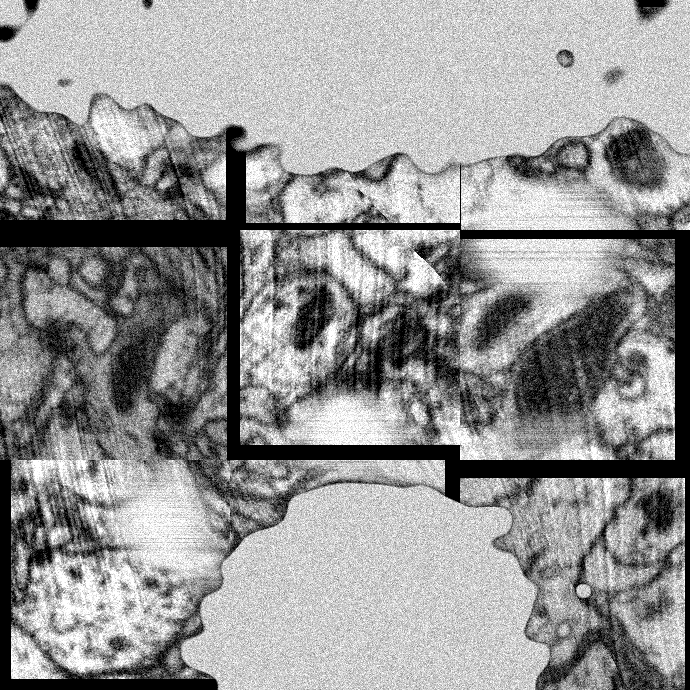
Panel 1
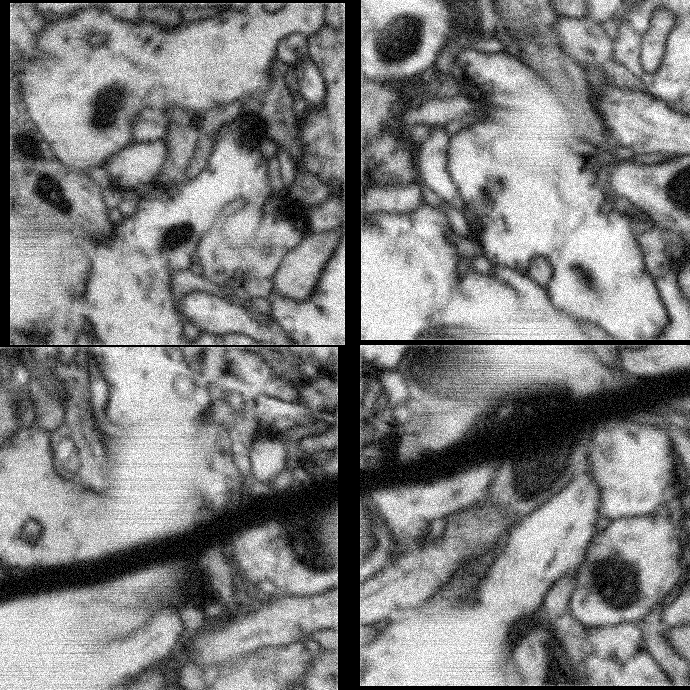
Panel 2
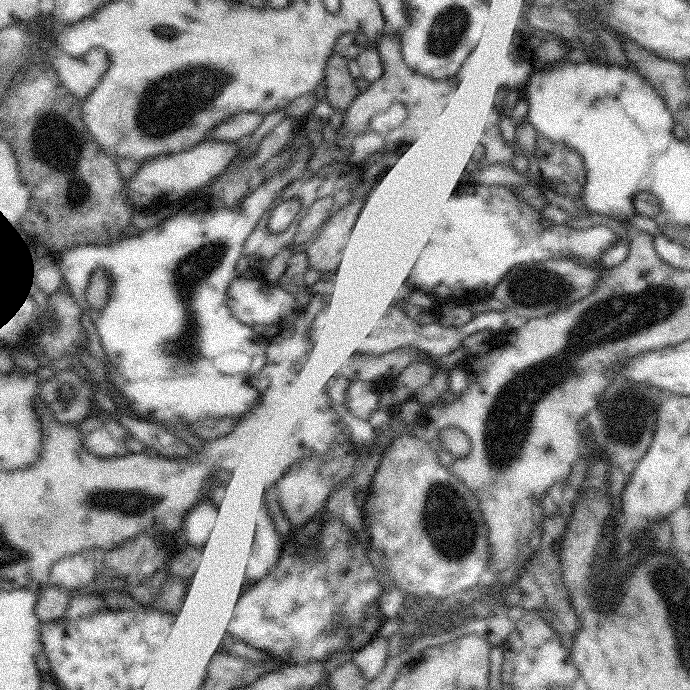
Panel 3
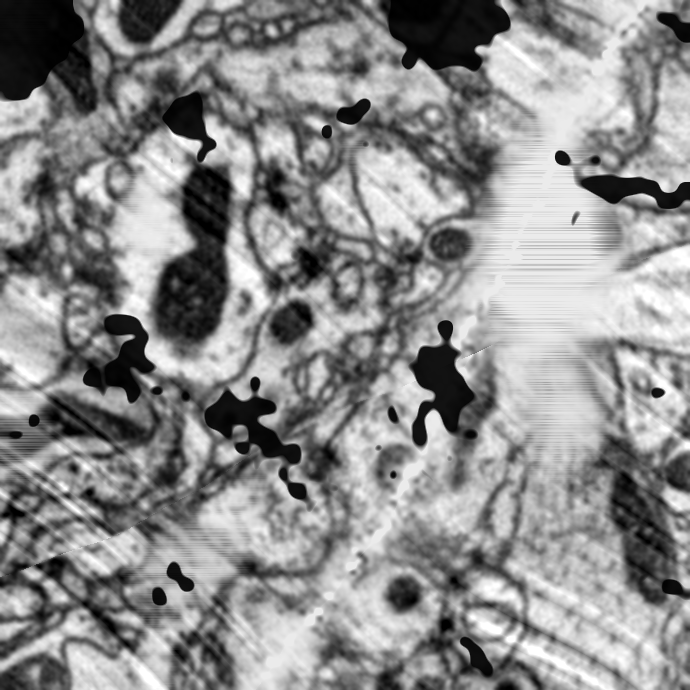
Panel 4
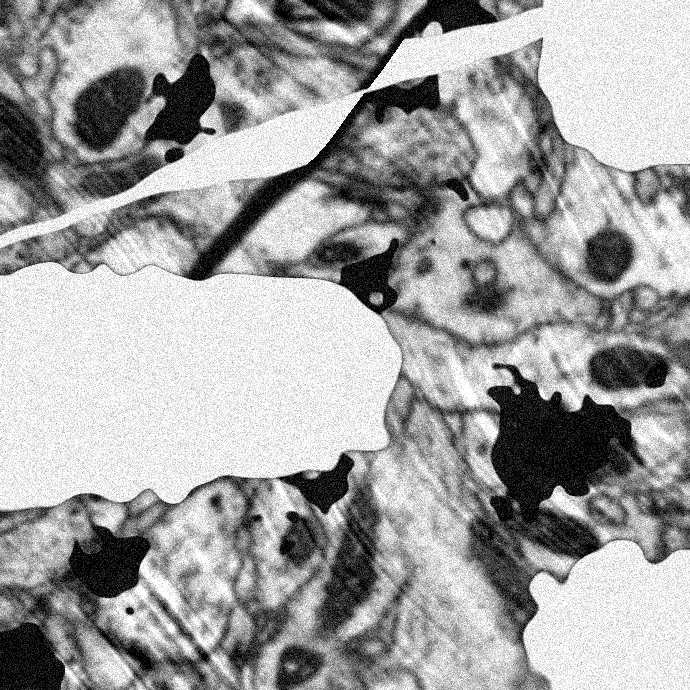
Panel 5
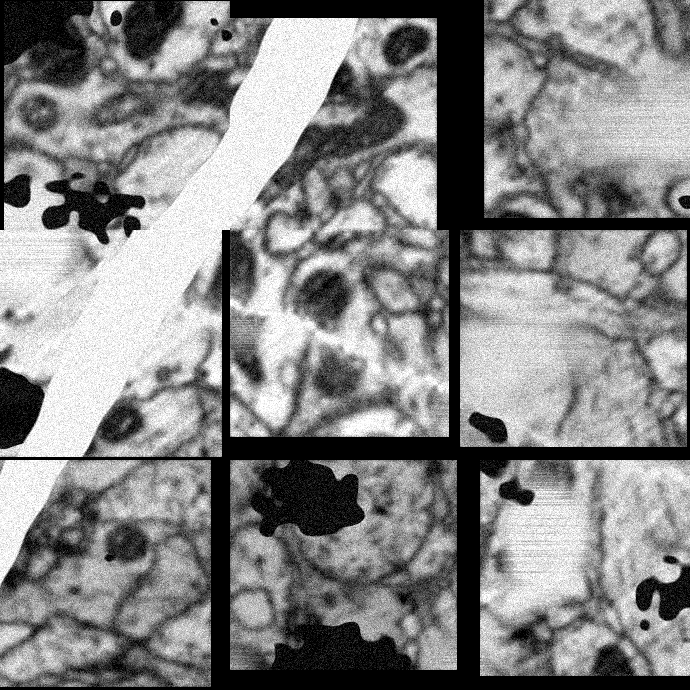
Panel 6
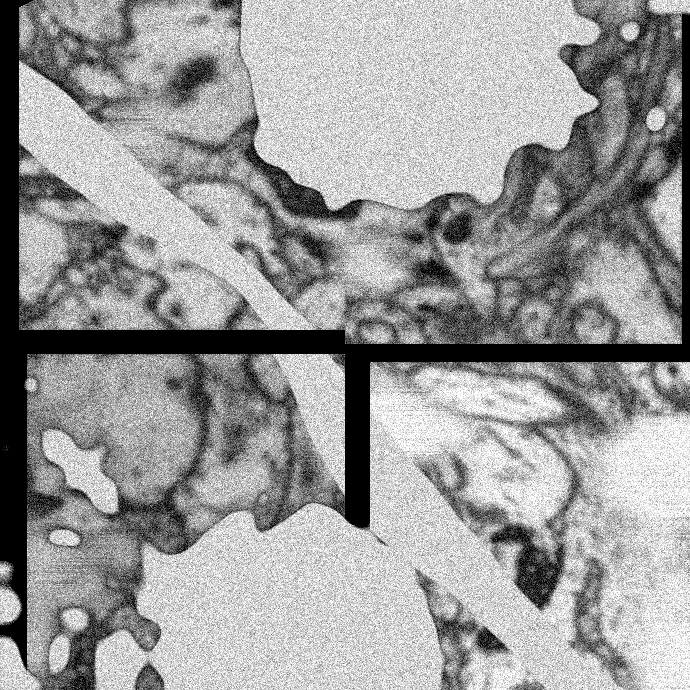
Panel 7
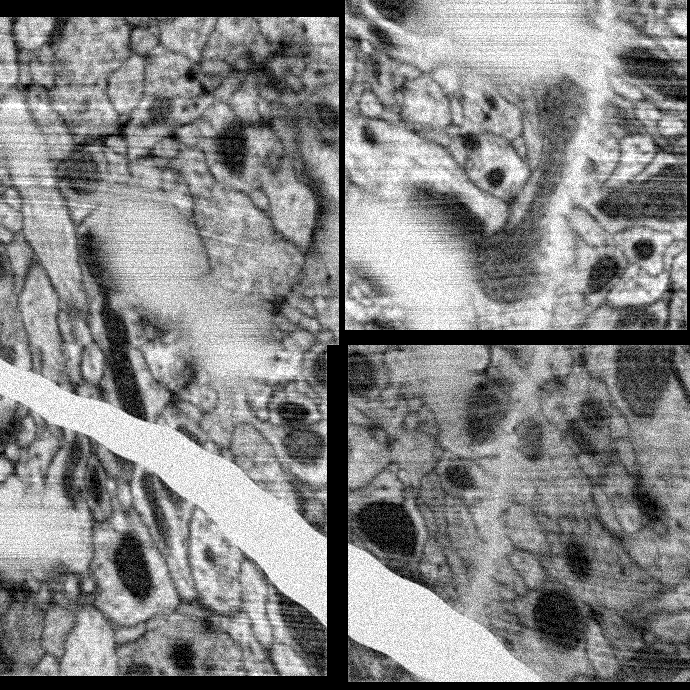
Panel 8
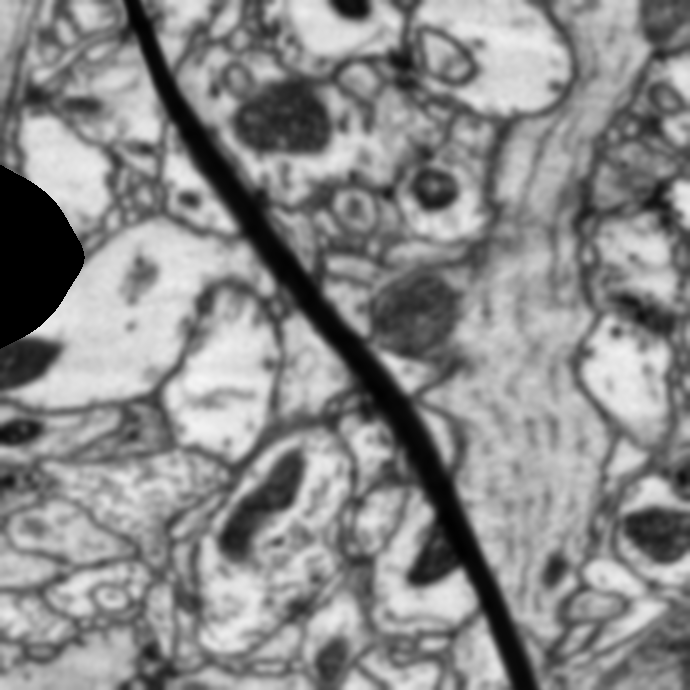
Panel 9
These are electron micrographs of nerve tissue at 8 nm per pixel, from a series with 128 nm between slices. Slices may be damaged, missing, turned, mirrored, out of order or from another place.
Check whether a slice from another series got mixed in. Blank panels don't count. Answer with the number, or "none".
8

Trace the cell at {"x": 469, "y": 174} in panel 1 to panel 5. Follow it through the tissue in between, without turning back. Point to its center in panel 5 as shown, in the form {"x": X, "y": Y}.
{"x": 280, "y": 216}

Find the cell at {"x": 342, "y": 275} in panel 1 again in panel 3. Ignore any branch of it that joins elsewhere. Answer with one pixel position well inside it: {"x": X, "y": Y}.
{"x": 255, "y": 303}

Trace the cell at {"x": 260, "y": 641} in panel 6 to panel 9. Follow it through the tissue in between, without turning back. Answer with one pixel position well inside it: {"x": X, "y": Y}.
{"x": 70, "y": 596}

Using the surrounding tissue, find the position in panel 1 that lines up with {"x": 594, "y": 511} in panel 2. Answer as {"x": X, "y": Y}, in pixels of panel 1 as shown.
{"x": 624, "y": 436}

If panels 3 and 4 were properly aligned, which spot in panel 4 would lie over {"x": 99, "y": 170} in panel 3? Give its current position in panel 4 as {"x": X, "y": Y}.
{"x": 105, "y": 80}

